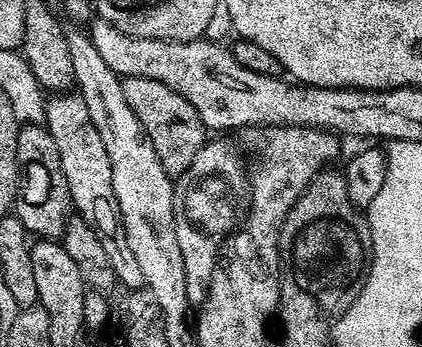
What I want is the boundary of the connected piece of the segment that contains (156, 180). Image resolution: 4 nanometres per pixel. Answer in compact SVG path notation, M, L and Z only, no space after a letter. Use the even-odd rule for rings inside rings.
M75 24L65 27L77 94L83 98L91 122L107 149L107 158L111 161L112 190L120 208L127 244L143 272L144 285L149 288L154 302L161 307L159 312L163 323L176 327L179 322L186 323L185 308L189 303L183 256L179 254L179 238L175 238L174 181L163 170L138 116L128 105L123 95L122 79L100 57L88 33L78 28Z

